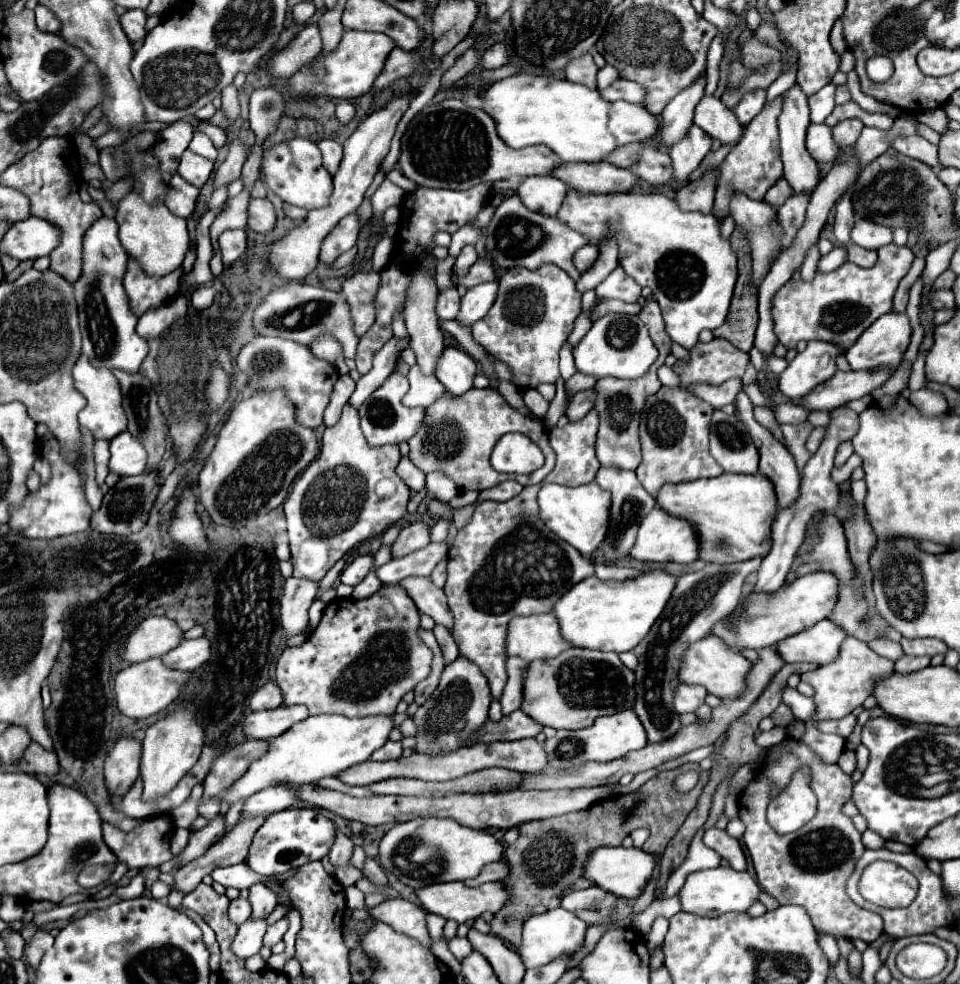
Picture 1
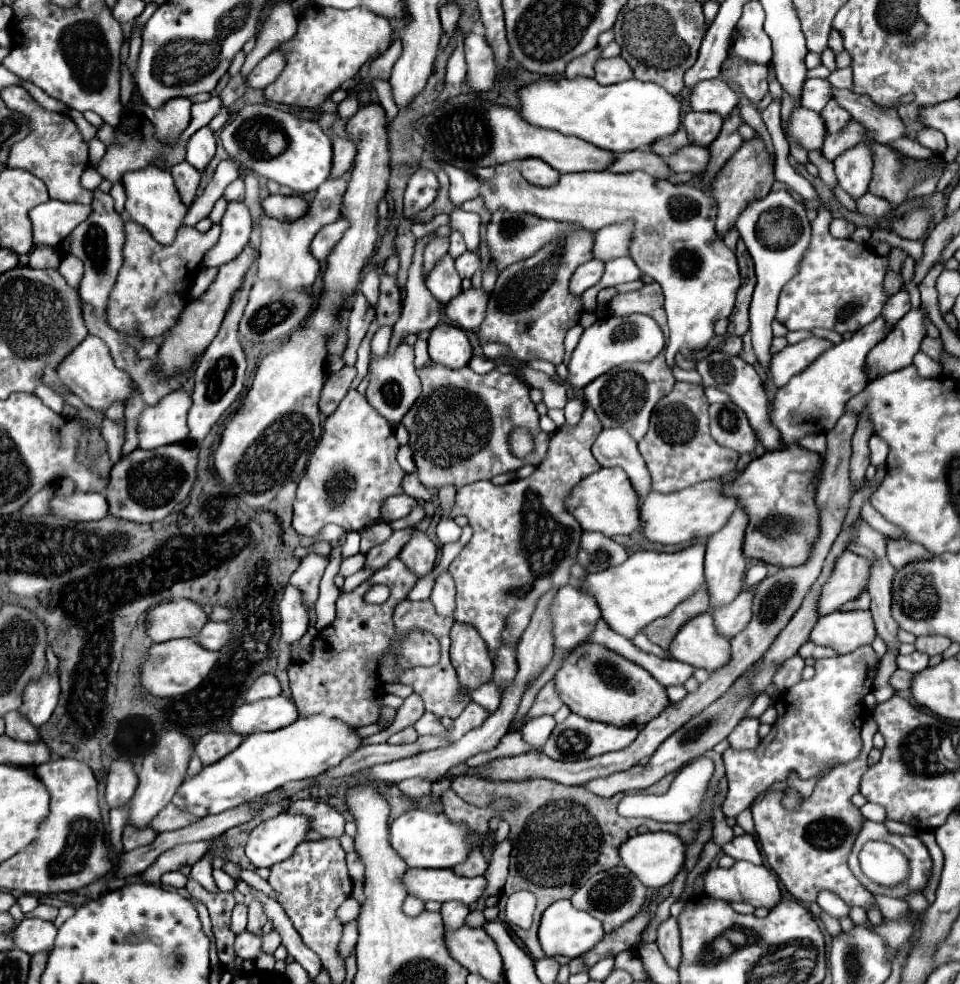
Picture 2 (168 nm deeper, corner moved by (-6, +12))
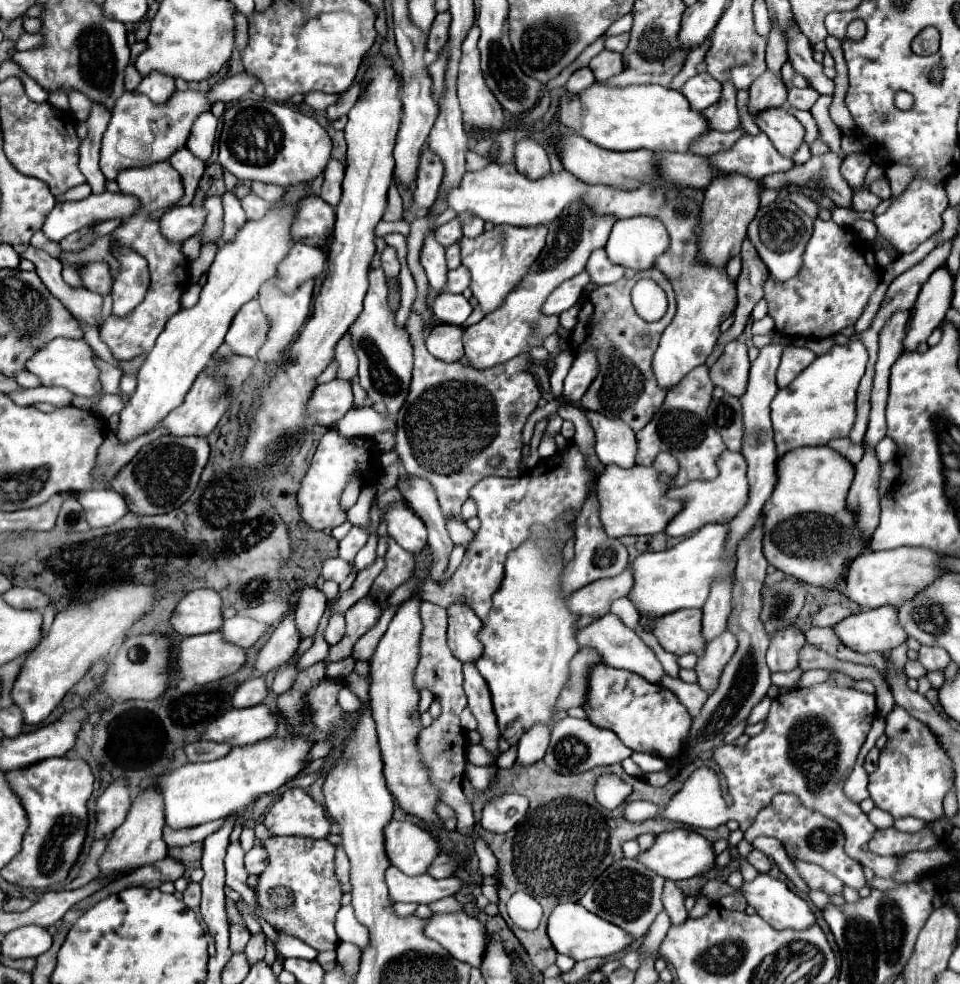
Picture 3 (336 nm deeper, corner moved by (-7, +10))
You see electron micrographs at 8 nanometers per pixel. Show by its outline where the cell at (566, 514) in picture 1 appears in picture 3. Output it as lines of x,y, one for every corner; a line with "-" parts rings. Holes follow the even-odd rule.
659,453
657,459
649,467
633,465
629,469
607,465
605,473
599,479
599,503
601,503
601,521
605,525
607,535
611,537
623,537
623,535
653,535
665,531
667,523
673,515
677,515
683,509
683,503
679,499
667,497
667,483
661,479
663,473
667,477
675,477
679,471
679,463
669,453

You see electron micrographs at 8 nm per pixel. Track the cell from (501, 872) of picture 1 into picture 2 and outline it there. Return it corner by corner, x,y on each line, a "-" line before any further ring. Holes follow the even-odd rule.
474,851
470,853
470,859
466,859
462,865
456,865
454,871
462,877
476,877
476,875
484,875
488,869
488,861
486,857
482,855
482,851

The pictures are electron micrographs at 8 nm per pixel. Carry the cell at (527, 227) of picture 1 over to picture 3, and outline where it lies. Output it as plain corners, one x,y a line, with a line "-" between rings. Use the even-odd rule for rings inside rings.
545,225
535,227
493,227
491,231
483,231
475,239
461,237
457,243
461,245
461,263
471,273
471,291
479,301
483,315
493,313
497,307
505,303
505,297
519,285
523,275
531,269
541,249
545,247

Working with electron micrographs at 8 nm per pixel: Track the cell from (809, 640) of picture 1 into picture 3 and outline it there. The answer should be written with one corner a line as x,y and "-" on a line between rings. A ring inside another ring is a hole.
895,607
867,609
843,619
835,625
847,647
859,653
889,653
907,641
907,633
899,623

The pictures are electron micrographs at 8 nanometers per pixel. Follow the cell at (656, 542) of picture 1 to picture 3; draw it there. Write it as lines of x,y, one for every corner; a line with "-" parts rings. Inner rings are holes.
725,449
723,455
719,455
717,459
717,467
719,467
719,475
715,479
711,481
695,479
679,489
669,491
673,499
681,499
685,501
685,505
683,511
667,525
665,533
669,533
671,537
683,537
707,523
727,523
745,507
749,497
749,483
747,483
747,461
743,459
743,455

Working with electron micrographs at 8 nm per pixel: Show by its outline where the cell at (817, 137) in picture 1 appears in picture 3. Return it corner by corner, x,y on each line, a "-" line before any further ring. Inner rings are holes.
783,107
763,109
755,113
755,123
763,133
767,133
767,137
781,155
793,157
793,153
803,143
803,135
805,135
803,125

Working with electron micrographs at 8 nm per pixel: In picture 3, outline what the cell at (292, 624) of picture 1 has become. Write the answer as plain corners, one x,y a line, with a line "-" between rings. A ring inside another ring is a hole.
287,615
271,633
269,641
263,645
263,649
257,655
255,669
261,675
271,673
273,669
287,663
299,645
299,635
295,635
295,617

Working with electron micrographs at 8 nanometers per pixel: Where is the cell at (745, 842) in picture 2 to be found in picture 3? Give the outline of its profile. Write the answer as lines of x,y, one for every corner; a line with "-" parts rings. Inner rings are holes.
753,851
753,853
749,855
749,863
751,863
759,873
769,873
769,869
773,867
773,861
771,861
767,855
763,855
761,851

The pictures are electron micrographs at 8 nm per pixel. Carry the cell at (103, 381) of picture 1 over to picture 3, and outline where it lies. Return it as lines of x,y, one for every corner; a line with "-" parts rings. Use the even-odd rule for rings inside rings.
57,337
43,345
41,349
35,351
35,355
25,363
27,371
39,377
41,385
45,387
65,387
73,395
83,395
83,397
93,397
99,393
99,369
93,361
93,349
85,343
85,339
65,339

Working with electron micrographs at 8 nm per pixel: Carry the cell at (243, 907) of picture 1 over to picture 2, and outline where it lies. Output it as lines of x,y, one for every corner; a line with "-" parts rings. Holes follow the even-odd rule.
236,903
234,911
232,911
232,929
234,933
242,933
246,929
248,923
248,905
246,903

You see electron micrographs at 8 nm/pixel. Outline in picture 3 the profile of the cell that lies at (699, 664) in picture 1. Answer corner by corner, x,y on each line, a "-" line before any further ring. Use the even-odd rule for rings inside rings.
679,609
671,615
663,615
655,621
653,635
659,645
675,655
695,651
703,655
705,643
701,635
701,609

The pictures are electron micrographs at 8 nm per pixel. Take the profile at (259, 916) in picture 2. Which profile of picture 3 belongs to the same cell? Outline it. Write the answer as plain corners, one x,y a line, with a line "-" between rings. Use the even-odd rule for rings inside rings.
253,935
253,937
249,939
249,943
247,943
245,955
247,955
249,965
263,961
263,957
265,957
265,939
259,937
259,935

